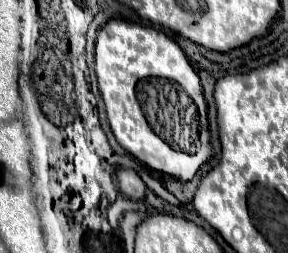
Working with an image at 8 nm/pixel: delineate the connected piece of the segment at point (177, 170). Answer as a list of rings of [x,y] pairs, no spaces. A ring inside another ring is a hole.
[[[110,19],[96,37],[96,77],[98,87],[106,105],[108,123],[116,137],[116,141],[136,159],[152,167],[154,171],[178,177],[182,181],[190,181],[204,159],[208,161],[208,151],[198,153],[184,153],[174,151],[168,143],[164,143],[156,133],[152,133],[146,117],[142,115],[142,109],[136,99],[136,83],[144,77],[162,77],[168,81],[176,81],[196,103],[196,107],[206,107],[200,77],[186,59],[184,51],[178,47],[176,41],[166,37],[162,31],[156,31],[152,27],[124,21],[124,19]],[[132,43],[132,45],[130,45]]]

